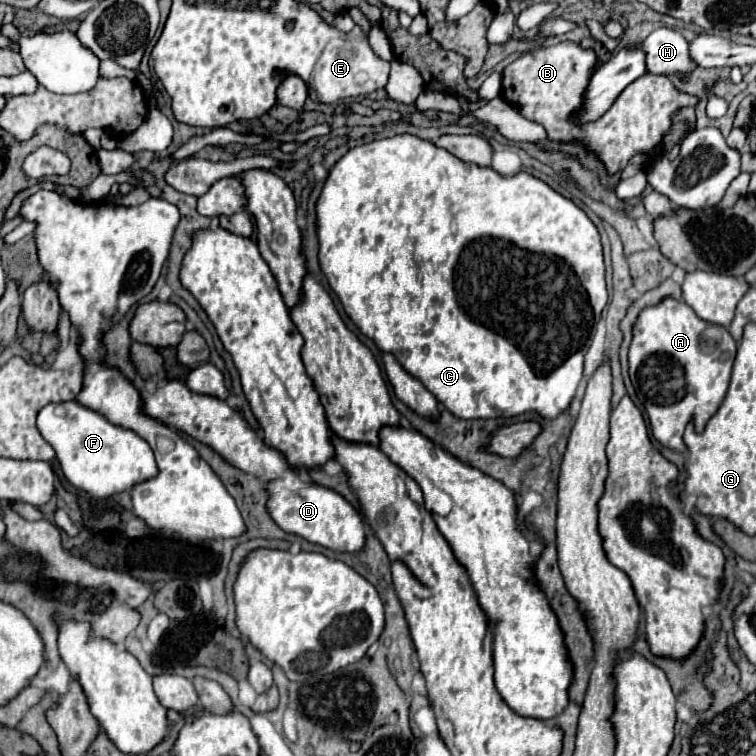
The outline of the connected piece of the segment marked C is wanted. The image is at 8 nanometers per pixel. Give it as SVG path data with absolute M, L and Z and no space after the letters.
M397 134L391 138L373 140L351 148L339 158L321 188L317 206L317 238L319 238L319 266L331 290L341 300L347 316L355 326L371 338L381 352L389 352L405 372L421 380L427 390L453 416L463 420L515 418L525 412L537 412L541 418L555 420L573 402L577 386L583 378L583 358L591 346L595 324L607 304L605 264L601 238L587 214L569 198L549 188L545 182L519 172L515 176L501 176L493 168L479 168L461 162L445 148L411 134Z

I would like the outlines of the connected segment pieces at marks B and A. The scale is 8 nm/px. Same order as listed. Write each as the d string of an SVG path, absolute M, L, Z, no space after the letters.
M569 40L555 44L555 46L549 46L549 48L541 48L537 52L529 52L529 54L525 54L525 56L521 56L515 62L505 66L505 70L503 70L505 80L503 80L503 88L501 88L501 98L507 104L515 106L525 118L539 122L547 130L549 140L561 142L561 144L567 144L567 142L583 144L589 152L593 152L603 162L603 166L609 174L621 172L629 164L629 160L637 154L645 154L649 162L659 158L661 156L661 140L673 126L673 114L685 106L697 106L699 98L685 94L685 92L679 92L671 80L665 80L665 76L653 76L647 72L617 96L617 100L605 112L605 116L597 118L595 122L585 122L585 124L571 122L571 116L577 114L583 106L583 96L585 96L585 90L589 86L591 74L595 70L595 62L597 62L595 50L585 50L579 44L569 42Z
M667 298L641 312L629 348L629 376L647 410L653 436L665 448L687 452L683 432L693 420L695 432L703 432L725 398L735 354L737 342L727 328L701 320L685 302Z

